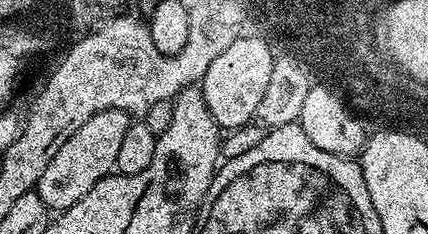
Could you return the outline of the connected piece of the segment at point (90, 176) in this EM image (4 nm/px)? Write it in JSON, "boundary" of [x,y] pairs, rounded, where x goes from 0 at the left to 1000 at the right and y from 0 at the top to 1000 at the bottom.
{"boundary":[[[255,466],[215,491],[215,509],[206,509],[206,526],[196,526],[196,543],[187,543],[187,560],[178,560],[178,577],[168,577],[168,594],[159,594],[140,645],[131,645],[131,662],[121,662],[121,697],[112,697],[103,748],[93,748],[84,821],[93,850],[103,850],[107,880],[121,902],[168,885],[168,868],[187,868],[187,850],[196,850],[196,833],[206,833],[206,816],[234,782],[234,765],[259,752],[269,735],[280,611],[306,526],[306,487],[292,466]]]}

